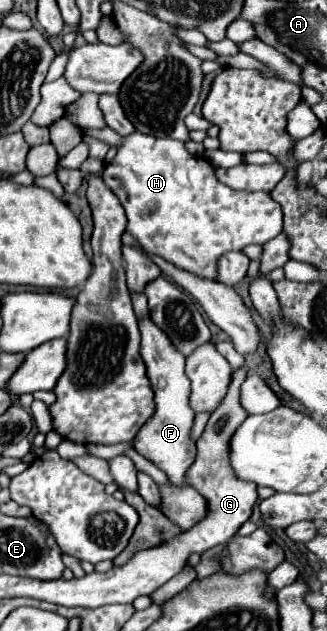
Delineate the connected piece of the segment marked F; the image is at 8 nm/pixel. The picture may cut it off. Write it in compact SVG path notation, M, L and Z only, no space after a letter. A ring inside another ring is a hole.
M143 320L139 324L141 330L141 356L147 366L147 378L151 382L153 394L155 394L155 410L153 416L145 422L145 426L137 432L133 448L151 460L159 470L163 470L173 486L187 486L185 474L189 466L197 458L197 444L191 438L193 418L195 412L189 406L189 378L185 374L185 356L177 350L173 350L173 344L161 330L153 326L151 320Z

